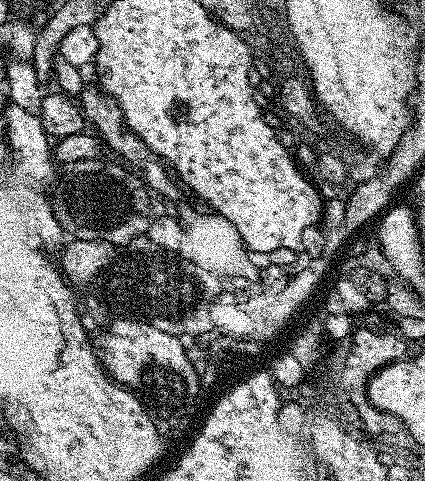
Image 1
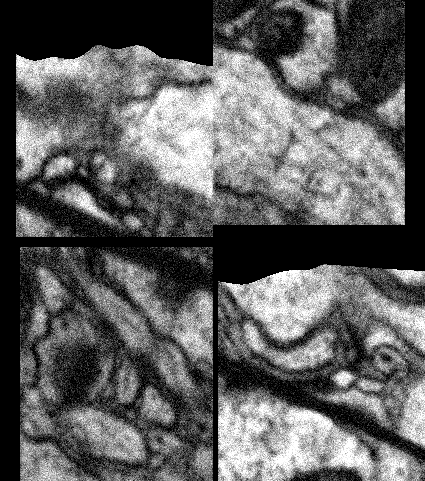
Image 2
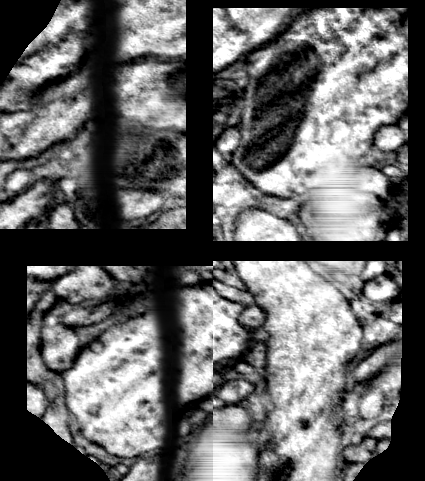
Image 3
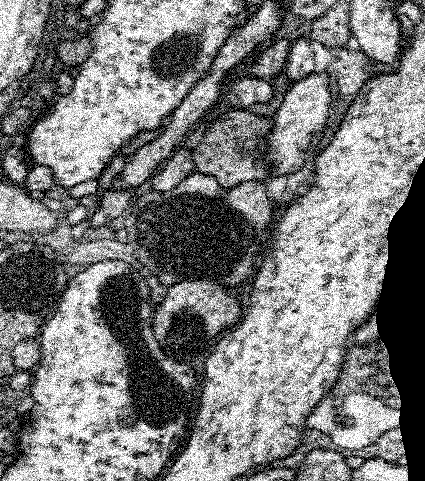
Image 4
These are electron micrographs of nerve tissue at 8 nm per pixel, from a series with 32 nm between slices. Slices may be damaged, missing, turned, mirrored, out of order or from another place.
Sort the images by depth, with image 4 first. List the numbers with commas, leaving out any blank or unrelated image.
4, 2, 1, 3

